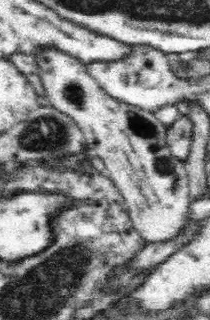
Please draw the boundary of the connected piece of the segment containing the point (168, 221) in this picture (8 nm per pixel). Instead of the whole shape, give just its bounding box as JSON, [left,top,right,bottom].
[35,52,191,243]

